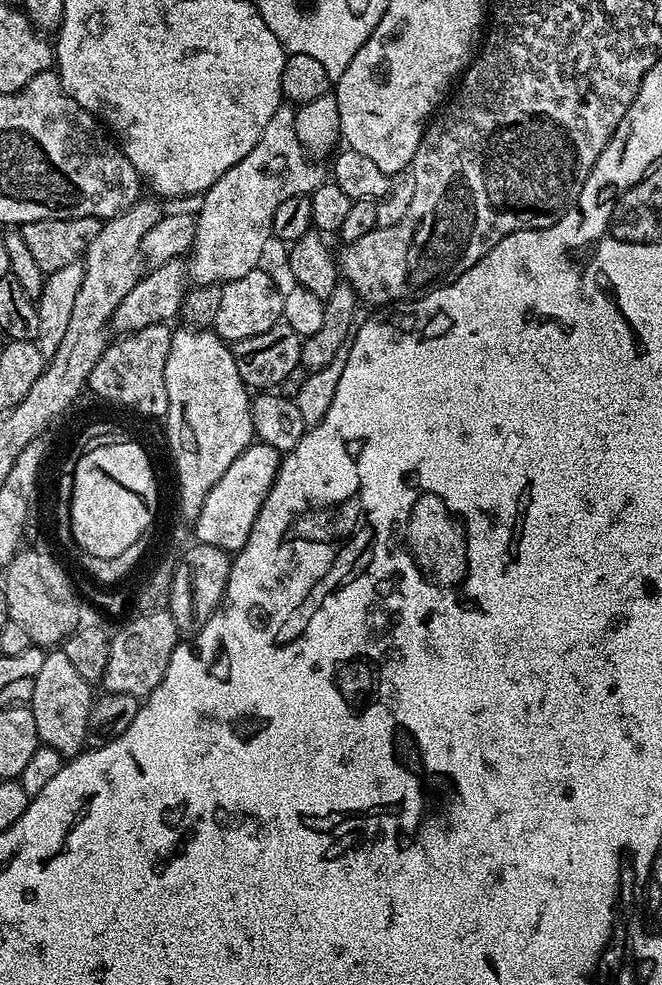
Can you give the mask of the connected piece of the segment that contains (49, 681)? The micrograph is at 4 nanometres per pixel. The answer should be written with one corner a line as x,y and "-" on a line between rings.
62,650
45,653
28,706
34,714
41,743
45,747
55,748
65,758
79,755
89,739
89,712
94,699
90,688
91,683
82,678

